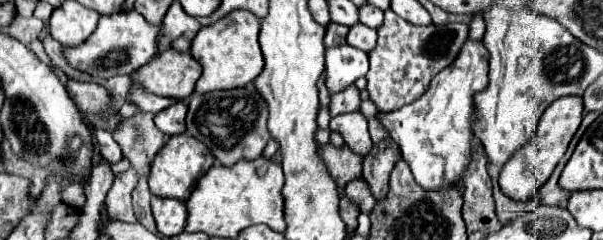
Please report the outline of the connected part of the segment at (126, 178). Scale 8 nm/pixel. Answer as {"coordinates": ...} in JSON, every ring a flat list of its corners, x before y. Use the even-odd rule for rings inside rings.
{"coordinates":[[133,167,115,177,115,183,109,189,105,199,111,217,117,217,119,221,125,221,125,223,137,222,131,196,135,185,137,185,137,171]]}

